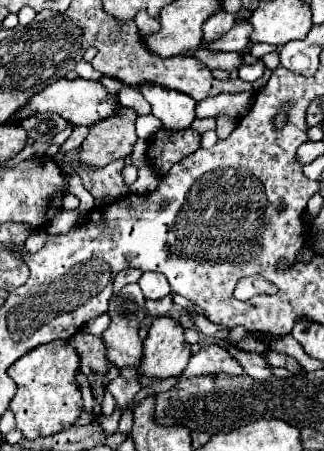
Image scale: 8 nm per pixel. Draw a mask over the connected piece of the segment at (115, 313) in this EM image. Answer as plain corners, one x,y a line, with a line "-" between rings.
126,284
116,296
110,298
110,308
108,308
112,322
110,326
102,332
102,340
106,344
108,350
108,358
114,366
124,368
124,366
134,366
138,368
138,362
142,362
142,340
138,336
138,328
140,322
146,316
146,308
144,308
144,296
140,292
138,284

